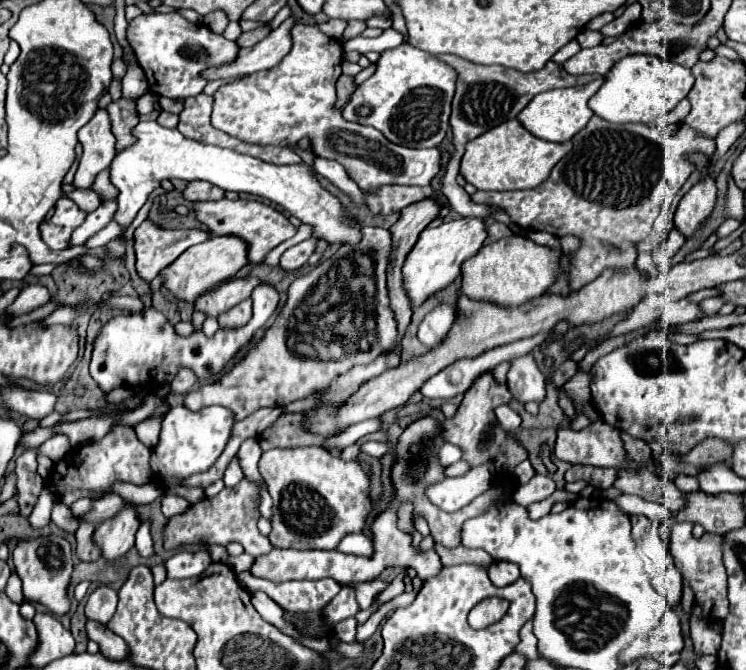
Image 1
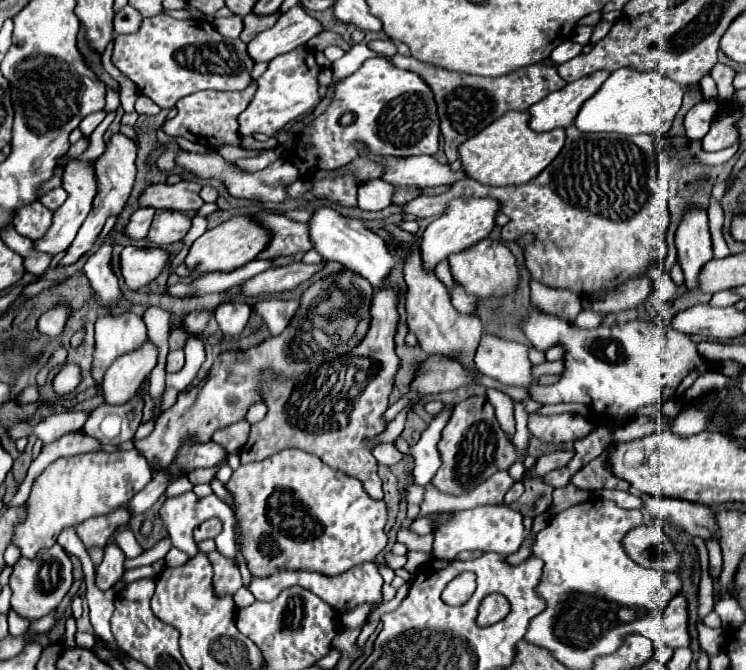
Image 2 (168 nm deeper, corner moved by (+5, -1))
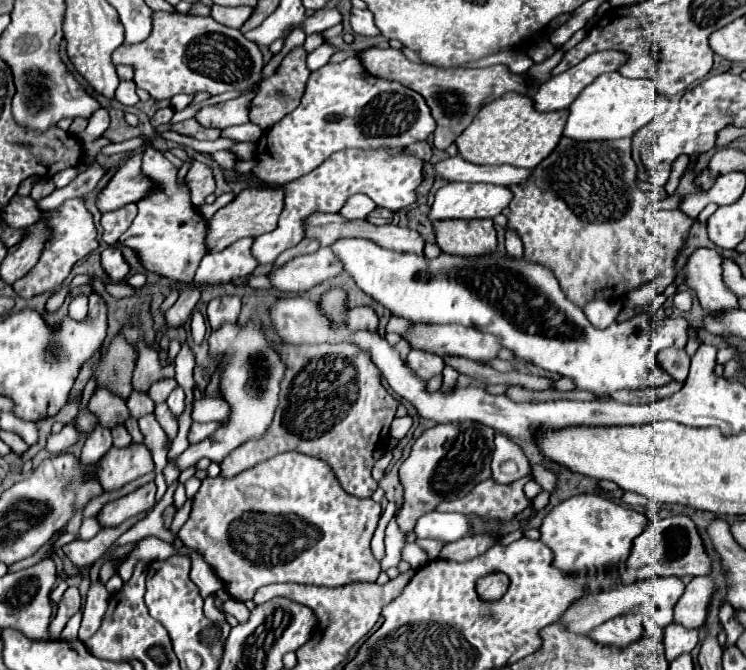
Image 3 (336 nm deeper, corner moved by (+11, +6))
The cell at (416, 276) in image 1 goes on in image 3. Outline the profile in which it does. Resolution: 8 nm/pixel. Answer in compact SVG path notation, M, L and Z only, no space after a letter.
M448 183L434 195L430 223L442 219L492 219L512 201L512 193L502 185Z

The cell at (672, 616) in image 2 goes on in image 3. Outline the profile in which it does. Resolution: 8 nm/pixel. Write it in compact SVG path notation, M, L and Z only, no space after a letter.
M694 577L678 603L674 605L674 623L686 627L686 629L698 629L706 619L706 607L710 601L710 593L714 589L714 583L710 577Z

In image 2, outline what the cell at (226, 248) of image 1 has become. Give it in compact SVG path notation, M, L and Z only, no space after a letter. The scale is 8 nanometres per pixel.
M232 216L216 228L206 230L192 246L186 256L186 266L196 274L208 272L232 272L250 260L254 260L270 242L270 232L254 216Z

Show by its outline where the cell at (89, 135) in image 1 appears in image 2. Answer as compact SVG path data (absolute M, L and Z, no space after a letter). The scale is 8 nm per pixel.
M70 162L64 168L62 186L68 192L68 200L54 212L52 226L48 228L48 232L34 242L34 250L44 252L44 254L52 254L52 256L64 252L72 244L72 240L76 238L78 228L82 226L82 222L86 220L86 216L92 208L92 198L96 196L96 176L94 176L94 168L90 166L90 162Z

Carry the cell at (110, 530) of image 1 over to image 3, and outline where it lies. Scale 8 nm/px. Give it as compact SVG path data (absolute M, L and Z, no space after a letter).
M96 579L90 589L88 589L88 597L86 597L86 605L84 605L84 613L82 613L82 627L78 633L80 641L88 641L100 627L100 619L106 611L108 605L108 591L104 587L104 583L100 579Z

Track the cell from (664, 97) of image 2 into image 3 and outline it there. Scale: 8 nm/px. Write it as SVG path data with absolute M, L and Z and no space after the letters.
M604 73L590 83L570 105L568 123L564 135L580 141L588 139L620 139L632 137L640 127L662 115L670 101L666 95L656 91L652 79L628 79L620 73Z

